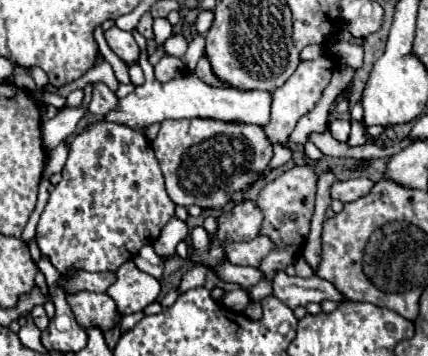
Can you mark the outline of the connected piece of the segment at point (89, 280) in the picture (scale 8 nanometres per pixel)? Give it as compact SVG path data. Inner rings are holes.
M113 270L107 272L77 272L73 278L65 280L61 278L61 286L65 292L79 292L79 290L91 290L91 292L107 292L107 288L117 280L117 274Z

